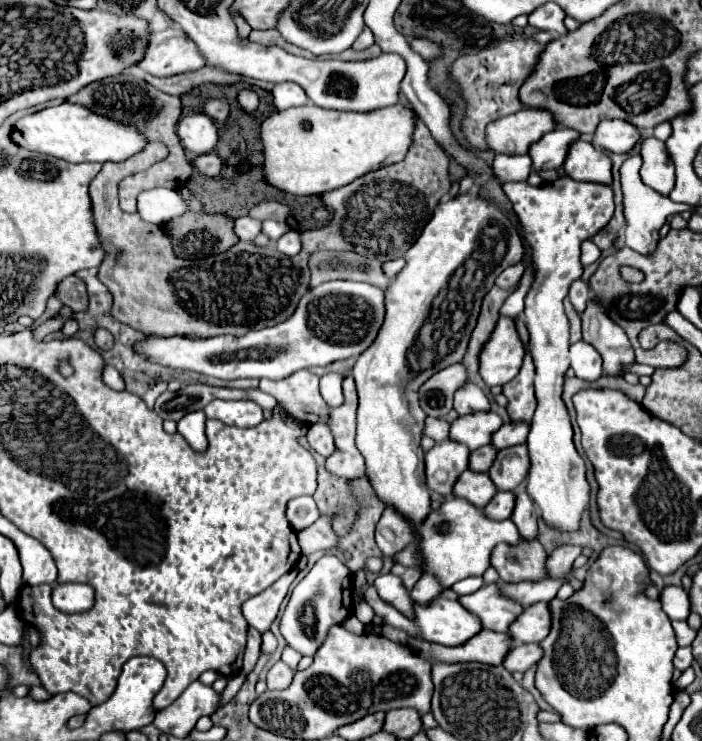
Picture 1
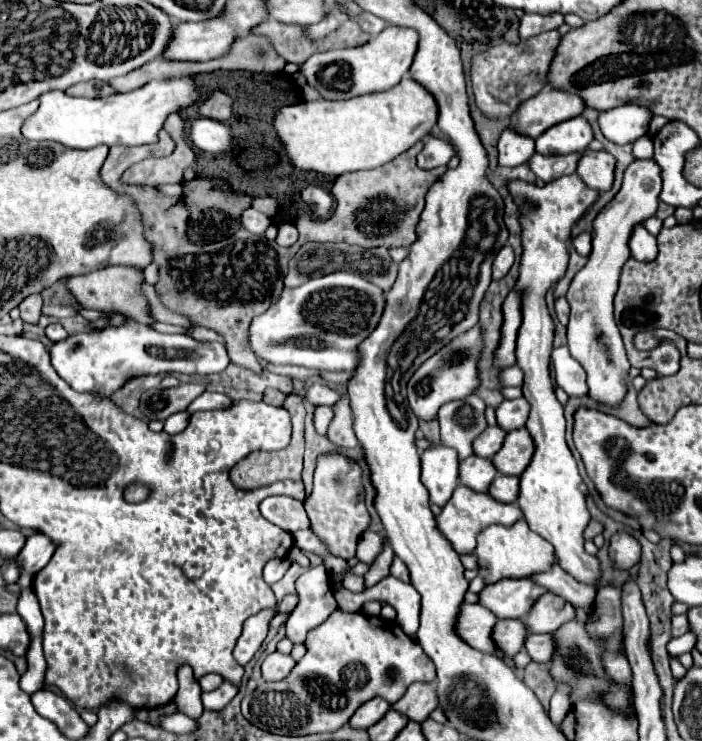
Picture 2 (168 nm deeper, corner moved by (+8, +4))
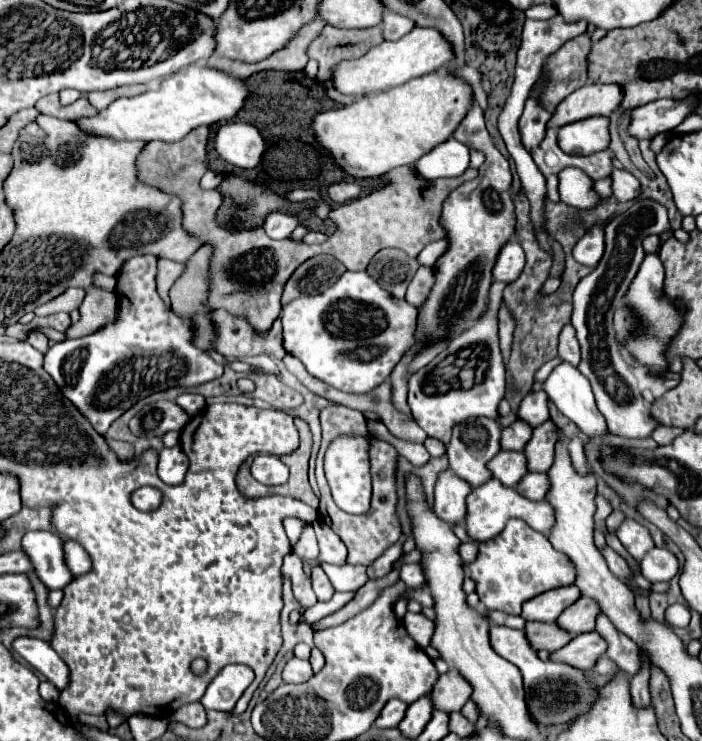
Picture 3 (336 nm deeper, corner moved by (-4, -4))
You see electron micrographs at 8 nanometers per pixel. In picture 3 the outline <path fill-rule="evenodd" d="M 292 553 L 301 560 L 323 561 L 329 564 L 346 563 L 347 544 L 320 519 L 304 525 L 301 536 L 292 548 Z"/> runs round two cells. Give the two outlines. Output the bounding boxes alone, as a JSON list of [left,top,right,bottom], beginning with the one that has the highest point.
[[310,519,347,565],[292,523,319,561]]

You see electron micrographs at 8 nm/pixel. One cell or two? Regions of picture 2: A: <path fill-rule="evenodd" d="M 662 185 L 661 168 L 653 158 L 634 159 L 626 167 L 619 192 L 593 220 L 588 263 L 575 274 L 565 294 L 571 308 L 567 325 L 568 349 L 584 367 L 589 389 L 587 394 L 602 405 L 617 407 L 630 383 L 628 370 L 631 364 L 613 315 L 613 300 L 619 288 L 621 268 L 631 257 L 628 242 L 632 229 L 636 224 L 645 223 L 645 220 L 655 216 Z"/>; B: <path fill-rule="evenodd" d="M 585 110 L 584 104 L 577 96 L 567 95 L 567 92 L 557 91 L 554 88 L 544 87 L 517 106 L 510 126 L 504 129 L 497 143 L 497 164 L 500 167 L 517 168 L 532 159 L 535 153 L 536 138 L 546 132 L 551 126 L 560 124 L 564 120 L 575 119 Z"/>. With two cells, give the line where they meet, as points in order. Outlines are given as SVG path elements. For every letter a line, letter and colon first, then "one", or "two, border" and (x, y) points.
A: one
B: two, border (508, 127), (521, 134), (534, 141)

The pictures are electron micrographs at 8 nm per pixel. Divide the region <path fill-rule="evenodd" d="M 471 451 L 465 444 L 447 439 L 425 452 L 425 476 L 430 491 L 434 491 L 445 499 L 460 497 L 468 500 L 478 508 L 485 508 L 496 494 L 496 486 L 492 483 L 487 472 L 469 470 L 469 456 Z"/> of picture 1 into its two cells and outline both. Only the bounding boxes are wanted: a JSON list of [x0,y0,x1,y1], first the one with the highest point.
[[425,439,471,499],[453,470,496,508]]

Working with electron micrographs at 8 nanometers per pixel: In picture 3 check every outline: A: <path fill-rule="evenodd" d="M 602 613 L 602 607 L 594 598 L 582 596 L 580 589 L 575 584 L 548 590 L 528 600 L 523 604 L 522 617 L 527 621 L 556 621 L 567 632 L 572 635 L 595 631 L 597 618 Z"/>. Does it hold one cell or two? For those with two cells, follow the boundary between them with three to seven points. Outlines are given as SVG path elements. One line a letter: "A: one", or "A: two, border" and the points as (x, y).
A: two, border (582, 596), (569, 605), (555, 620)

